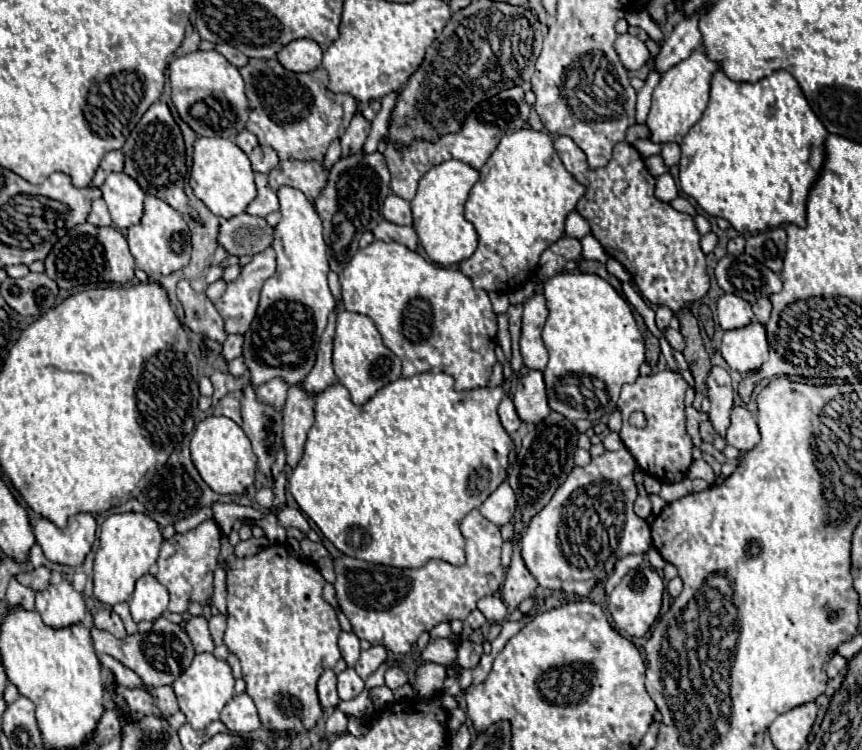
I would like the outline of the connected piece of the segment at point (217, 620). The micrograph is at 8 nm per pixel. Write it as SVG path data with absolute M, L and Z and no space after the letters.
M223 614L211 616L211 618L209 618L209 630L211 630L213 642L215 642L215 644L221 644L221 642L223 642L223 632L225 632L225 616L223 616Z

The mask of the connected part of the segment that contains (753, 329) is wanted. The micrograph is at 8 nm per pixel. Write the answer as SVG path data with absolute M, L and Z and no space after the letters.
M751 322L737 330L727 330L721 344L721 354L731 370L741 374L759 368L767 358L767 336L761 322Z

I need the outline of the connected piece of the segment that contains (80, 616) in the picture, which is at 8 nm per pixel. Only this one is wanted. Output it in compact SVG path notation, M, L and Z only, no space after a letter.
M65 578L59 584L49 584L47 590L39 590L35 608L41 614L43 622L53 628L83 622L87 614L83 596Z

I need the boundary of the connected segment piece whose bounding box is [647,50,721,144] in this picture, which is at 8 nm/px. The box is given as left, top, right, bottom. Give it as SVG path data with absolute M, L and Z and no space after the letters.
M695 50L687 60L675 64L667 70L653 90L653 104L647 116L647 126L651 130L651 142L681 142L685 134L699 122L709 102L711 76L721 70L721 62L707 56L707 50Z

